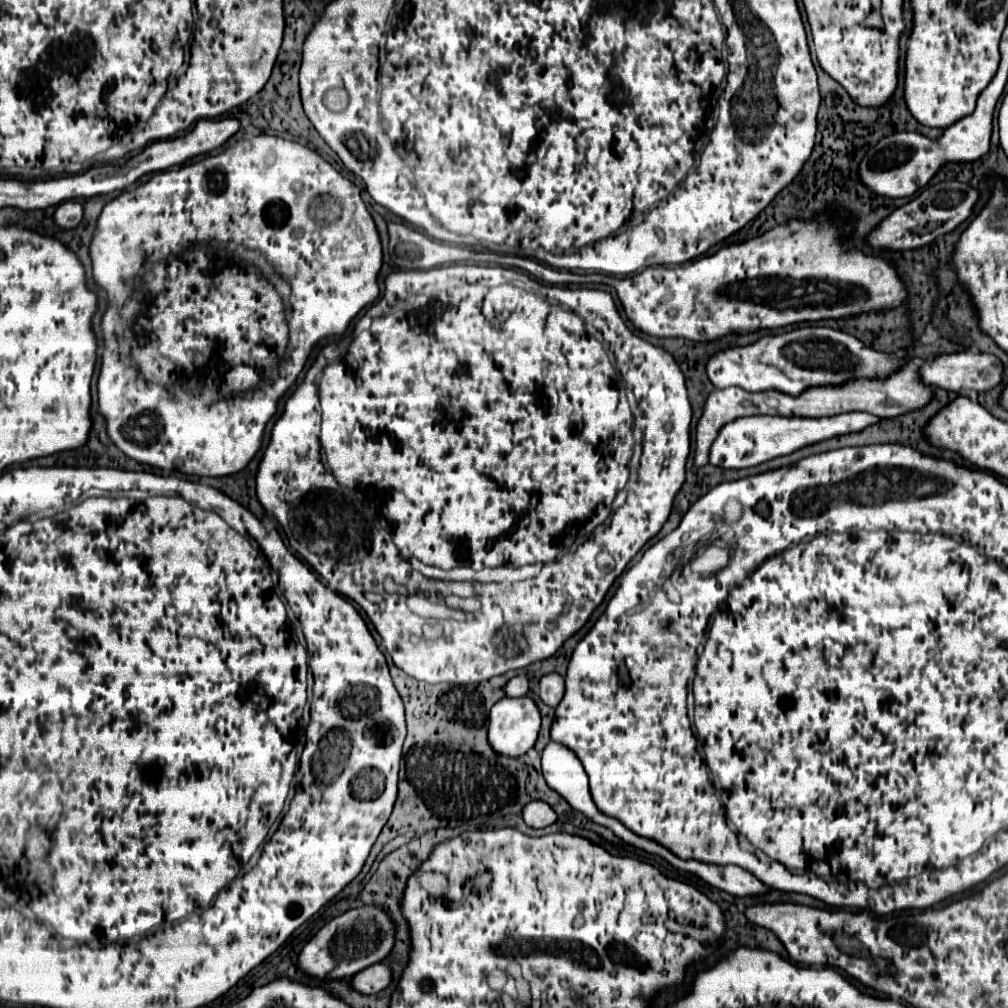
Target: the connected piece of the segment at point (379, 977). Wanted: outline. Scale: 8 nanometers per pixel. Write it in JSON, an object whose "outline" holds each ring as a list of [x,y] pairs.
{"outline":[[[375,964],[353,976],[353,988],[361,994],[377,994],[385,990],[393,980],[393,972],[387,964]]]}

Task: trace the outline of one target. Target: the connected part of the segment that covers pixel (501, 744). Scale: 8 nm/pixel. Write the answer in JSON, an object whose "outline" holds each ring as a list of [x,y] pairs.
{"outline":[[[529,696],[501,698],[489,714],[489,744],[505,756],[523,756],[537,742],[541,714]]]}

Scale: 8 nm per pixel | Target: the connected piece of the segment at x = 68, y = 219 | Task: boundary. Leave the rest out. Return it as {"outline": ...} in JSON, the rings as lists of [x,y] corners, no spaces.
{"outline":[[[69,200],[55,210],[55,222],[63,228],[75,228],[81,220],[83,220],[83,206],[79,202]]]}

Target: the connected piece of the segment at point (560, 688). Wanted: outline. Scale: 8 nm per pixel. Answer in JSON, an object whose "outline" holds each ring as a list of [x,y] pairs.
{"outline":[[[547,674],[541,678],[541,690],[539,690],[539,696],[541,700],[551,706],[551,708],[557,708],[561,698],[565,694],[565,680],[563,676],[559,674]]]}

